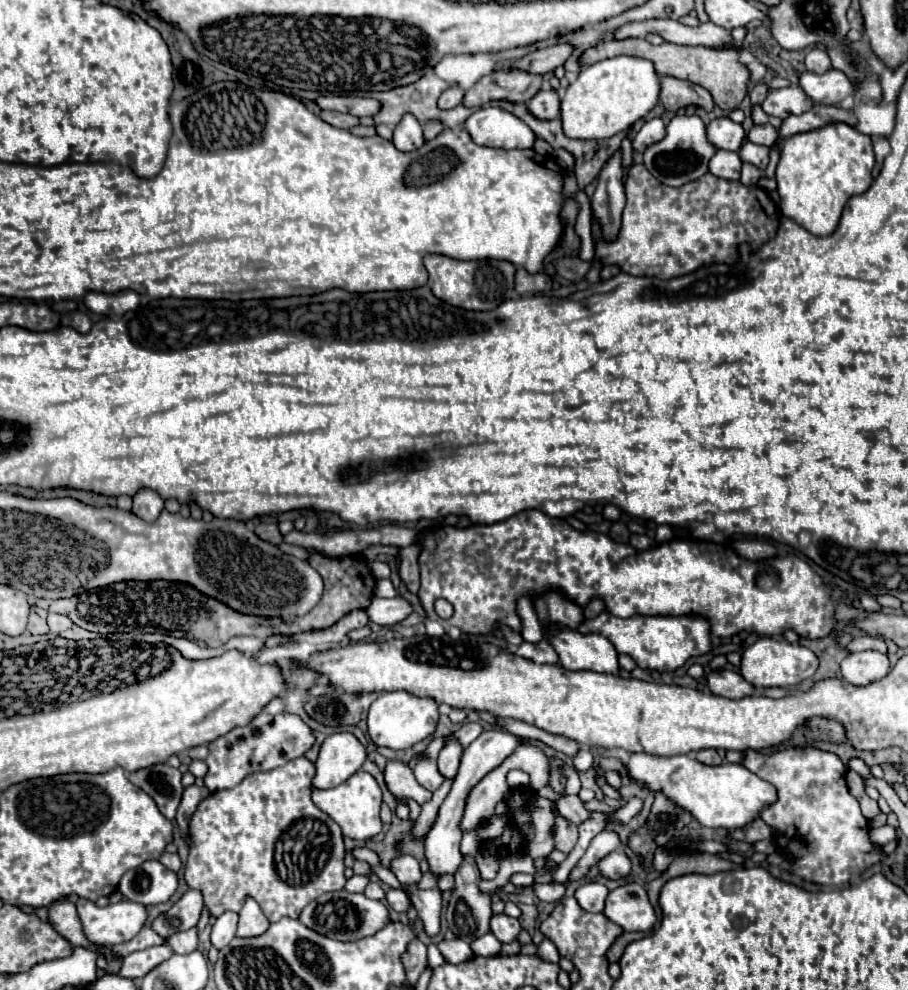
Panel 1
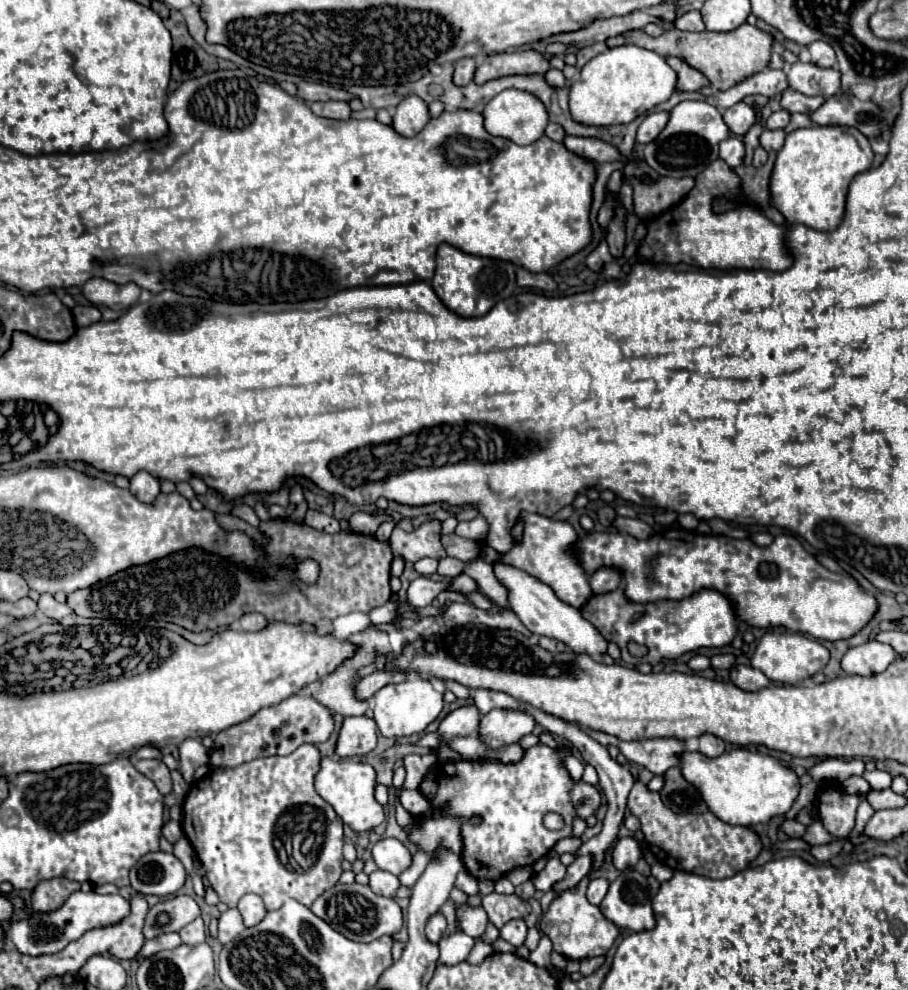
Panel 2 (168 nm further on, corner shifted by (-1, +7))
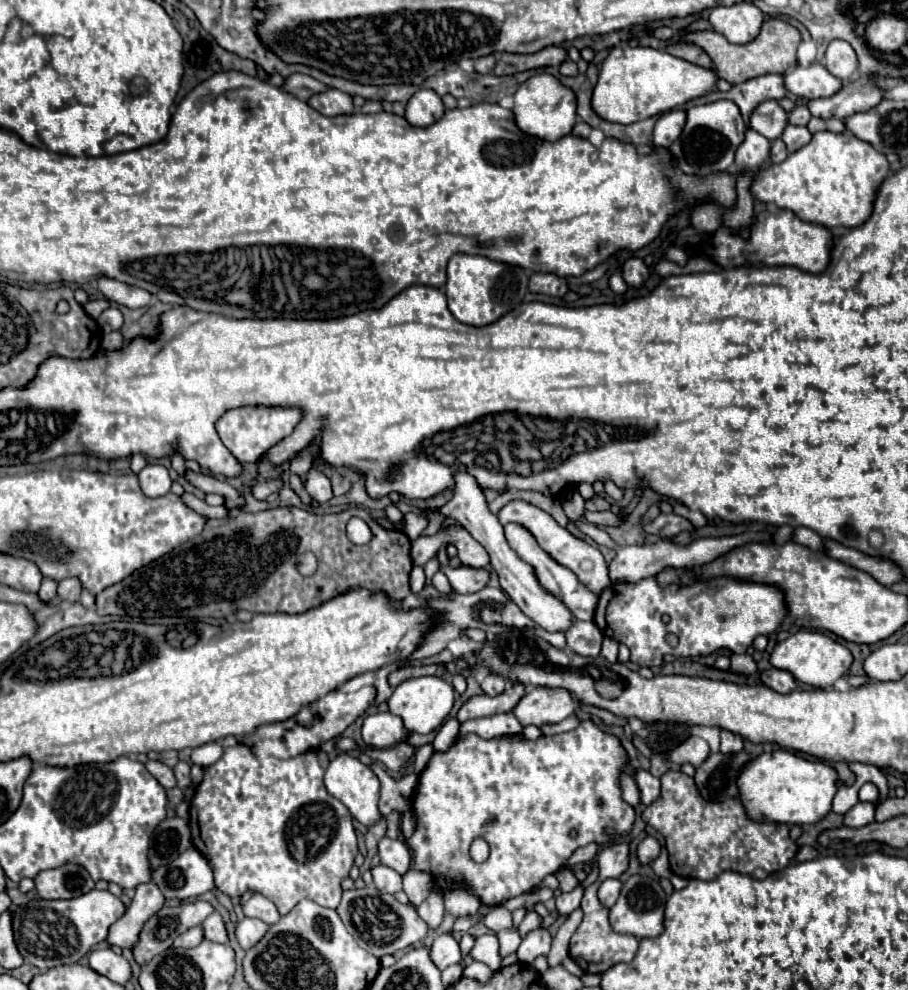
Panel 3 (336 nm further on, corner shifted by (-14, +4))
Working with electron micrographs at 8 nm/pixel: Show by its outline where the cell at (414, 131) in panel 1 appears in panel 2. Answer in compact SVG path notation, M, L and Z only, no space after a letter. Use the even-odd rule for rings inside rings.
M408 95L406 99L402 99L402 103L398 103L392 127L404 137L414 137L424 129L428 121L428 105L418 95Z

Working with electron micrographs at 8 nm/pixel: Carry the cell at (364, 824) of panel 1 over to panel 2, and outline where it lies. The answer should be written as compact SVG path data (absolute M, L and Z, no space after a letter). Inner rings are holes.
M322 757L320 771L314 777L314 785L316 785L318 795L324 801L328 801L334 807L334 811L340 815L340 819L354 831L370 831L386 819L384 807L374 799L376 771L368 763L346 761L346 759L336 759L336 757Z

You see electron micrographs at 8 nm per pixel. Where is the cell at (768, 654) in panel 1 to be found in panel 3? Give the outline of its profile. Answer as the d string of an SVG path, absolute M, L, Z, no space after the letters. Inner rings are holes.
M799 630L795 634L791 634L787 640L777 642L777 646L771 652L769 662L771 662L771 666L775 666L779 670L791 672L803 684L809 684L813 688L831 688L835 680L839 680L843 674L847 674L847 670L853 662L853 656L843 644L831 640L829 636L823 636L817 630Z

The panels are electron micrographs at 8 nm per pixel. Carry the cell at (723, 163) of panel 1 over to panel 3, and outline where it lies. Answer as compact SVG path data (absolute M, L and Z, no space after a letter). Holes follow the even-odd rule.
M749 128L743 144L735 152L735 166L757 170L765 162L765 158L769 156L769 148L771 148L769 140Z

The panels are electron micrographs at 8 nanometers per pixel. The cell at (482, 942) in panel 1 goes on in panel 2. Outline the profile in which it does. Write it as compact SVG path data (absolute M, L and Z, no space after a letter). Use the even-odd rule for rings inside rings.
M476 941L476 945L472 947L470 955L468 955L468 963L482 963L482 959L486 959L488 955L492 953L492 945L490 943L484 943L484 941Z

